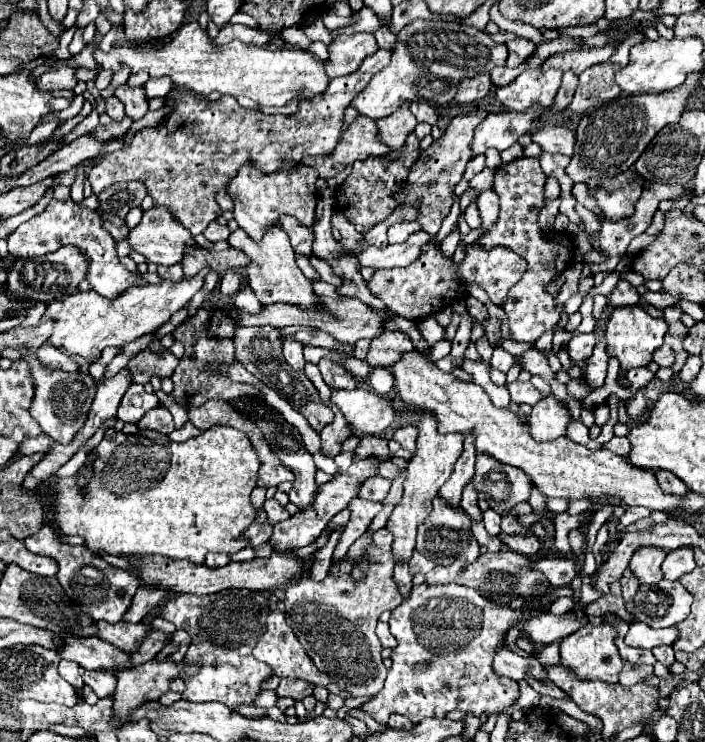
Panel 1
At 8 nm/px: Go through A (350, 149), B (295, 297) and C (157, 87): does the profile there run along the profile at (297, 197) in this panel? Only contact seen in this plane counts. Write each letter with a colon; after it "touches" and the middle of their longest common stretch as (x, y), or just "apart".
A: touches (314, 169)
B: touches (254, 240)
C: apart

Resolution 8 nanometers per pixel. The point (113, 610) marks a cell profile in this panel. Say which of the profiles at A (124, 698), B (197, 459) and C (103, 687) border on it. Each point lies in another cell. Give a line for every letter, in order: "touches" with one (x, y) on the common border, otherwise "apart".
A: apart
B: touches (56, 527)
C: apart

